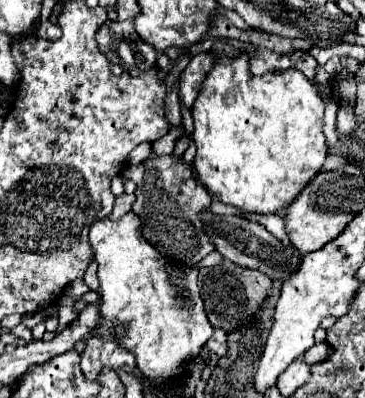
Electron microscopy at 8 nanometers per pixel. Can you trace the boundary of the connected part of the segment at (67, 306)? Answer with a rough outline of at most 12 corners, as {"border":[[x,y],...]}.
{"border":[[59,299],[59,327],[63,331],[65,325],[75,321],[77,313],[73,311],[73,299]]}

